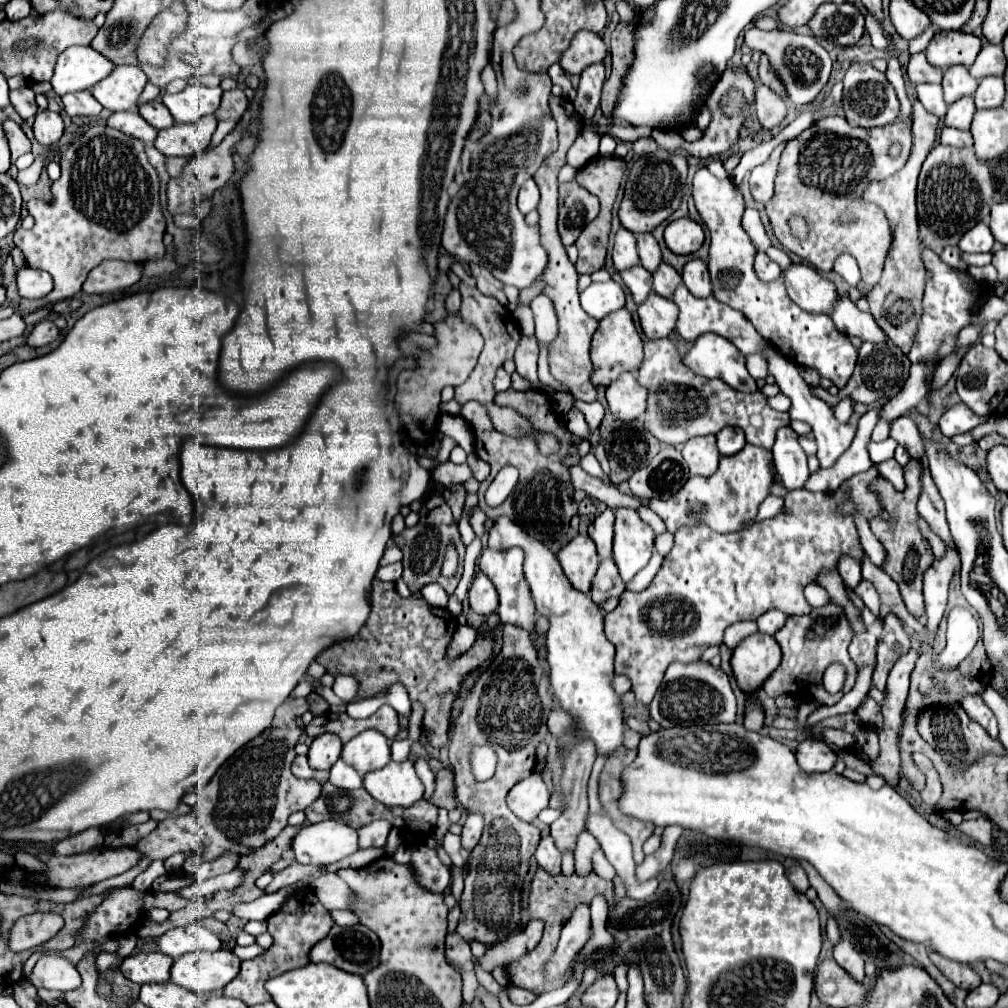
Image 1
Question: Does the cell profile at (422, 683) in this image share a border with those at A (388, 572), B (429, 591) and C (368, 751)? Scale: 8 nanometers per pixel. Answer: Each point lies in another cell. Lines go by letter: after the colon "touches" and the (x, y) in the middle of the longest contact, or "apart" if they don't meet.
A: touches (384, 580)
B: touches (431, 605)
C: apart

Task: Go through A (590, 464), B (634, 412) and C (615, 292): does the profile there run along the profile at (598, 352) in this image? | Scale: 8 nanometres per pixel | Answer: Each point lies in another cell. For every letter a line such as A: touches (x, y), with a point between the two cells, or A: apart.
A: apart
B: touches (619, 375)
C: touches (611, 313)

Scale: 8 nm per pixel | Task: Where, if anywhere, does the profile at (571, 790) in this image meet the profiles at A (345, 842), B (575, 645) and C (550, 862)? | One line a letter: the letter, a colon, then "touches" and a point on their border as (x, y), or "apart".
A: apart
B: touches (591, 744)
C: touches (555, 843)

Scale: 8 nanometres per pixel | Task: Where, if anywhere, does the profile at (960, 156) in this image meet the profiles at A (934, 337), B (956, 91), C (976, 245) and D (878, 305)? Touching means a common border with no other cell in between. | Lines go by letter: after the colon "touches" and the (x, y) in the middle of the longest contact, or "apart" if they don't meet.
A: touches (932, 249)
B: apart
C: touches (969, 229)
D: touches (915, 198)

